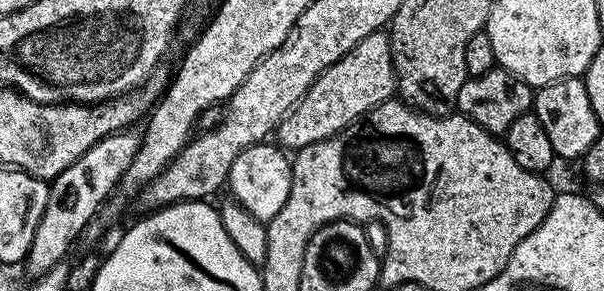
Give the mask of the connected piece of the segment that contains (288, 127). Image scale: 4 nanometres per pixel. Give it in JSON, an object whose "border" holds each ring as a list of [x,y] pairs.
{"border":[[[379,32],[364,36],[352,52],[345,54],[332,68],[328,68],[308,88],[308,92],[290,109],[285,120],[278,125],[276,142],[290,152],[303,150],[308,144],[316,144],[331,138],[336,132],[348,128],[363,118],[368,111],[395,97],[394,61],[390,51],[390,35]]]}

